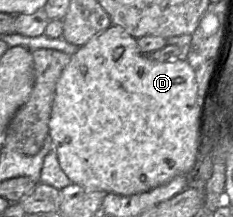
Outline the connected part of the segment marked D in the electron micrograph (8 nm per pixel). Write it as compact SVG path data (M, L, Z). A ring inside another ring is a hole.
M118 25L94 35L86 44L71 55L70 62L63 70L55 89L54 100L49 120L49 136L53 142L52 151L56 152L58 162L72 183L89 190L100 190L123 196L134 195L152 190L174 177L191 172L195 164L201 164L210 155L209 109L206 93L199 95L199 88L193 68L185 58L176 58L164 62L153 61L142 53L137 39Z

